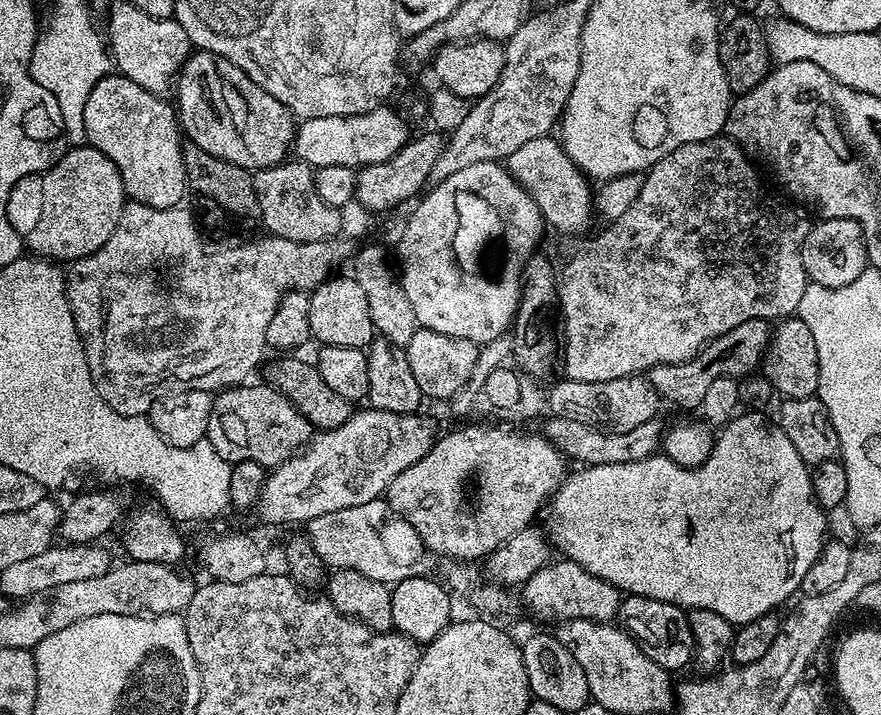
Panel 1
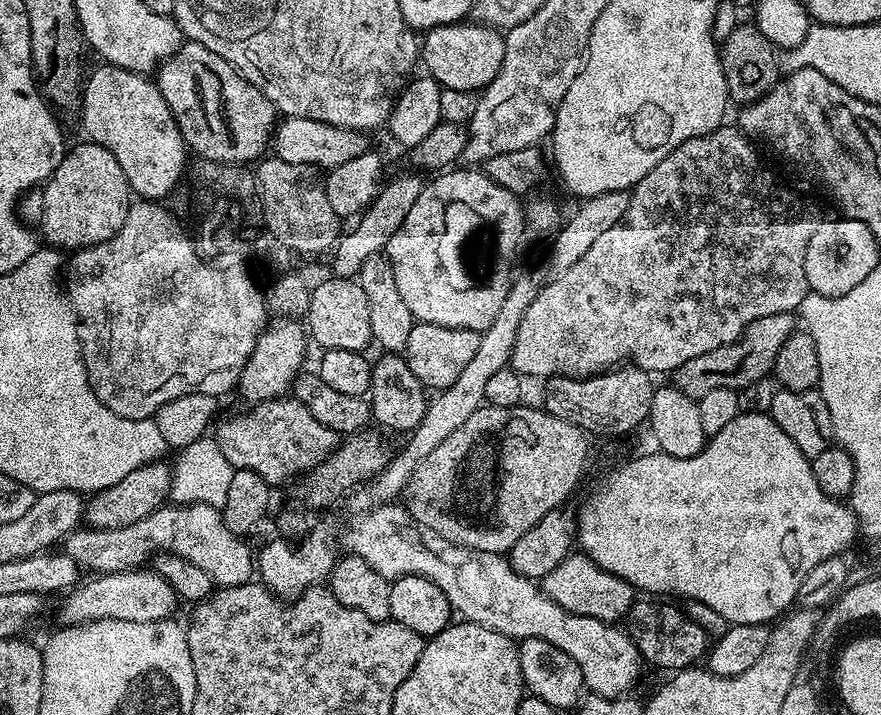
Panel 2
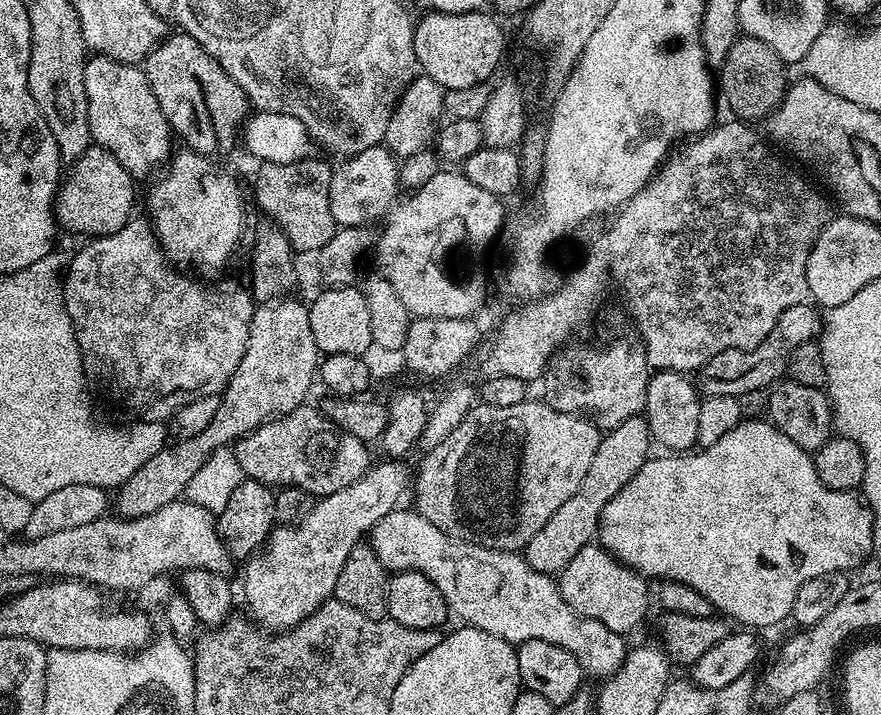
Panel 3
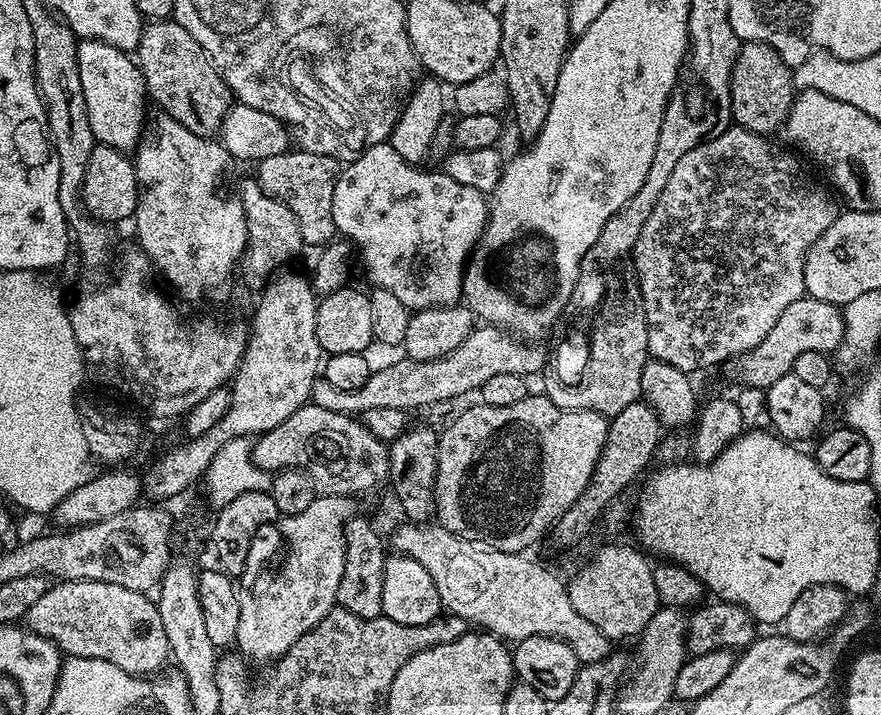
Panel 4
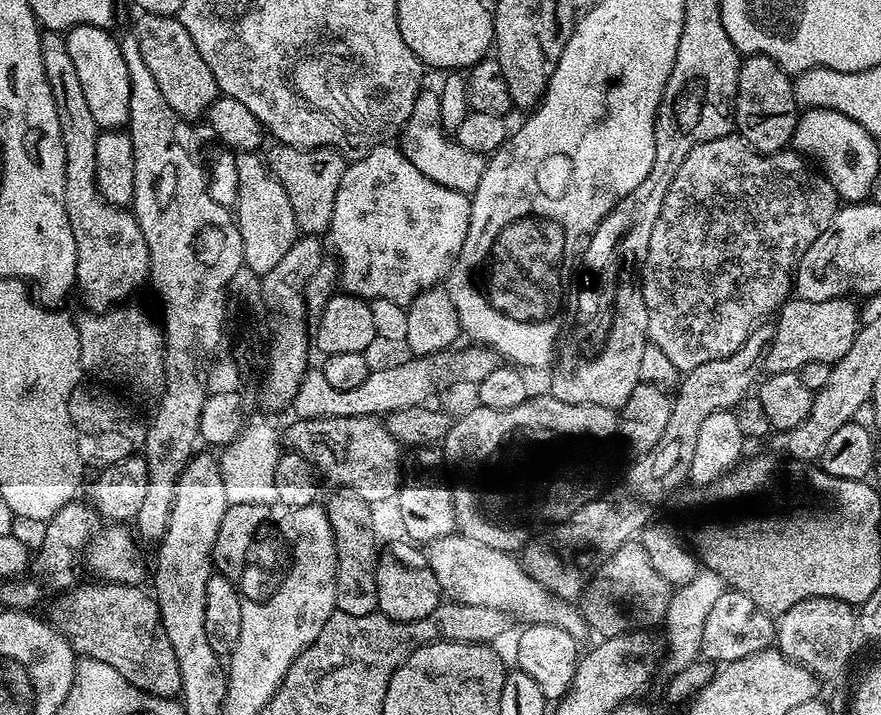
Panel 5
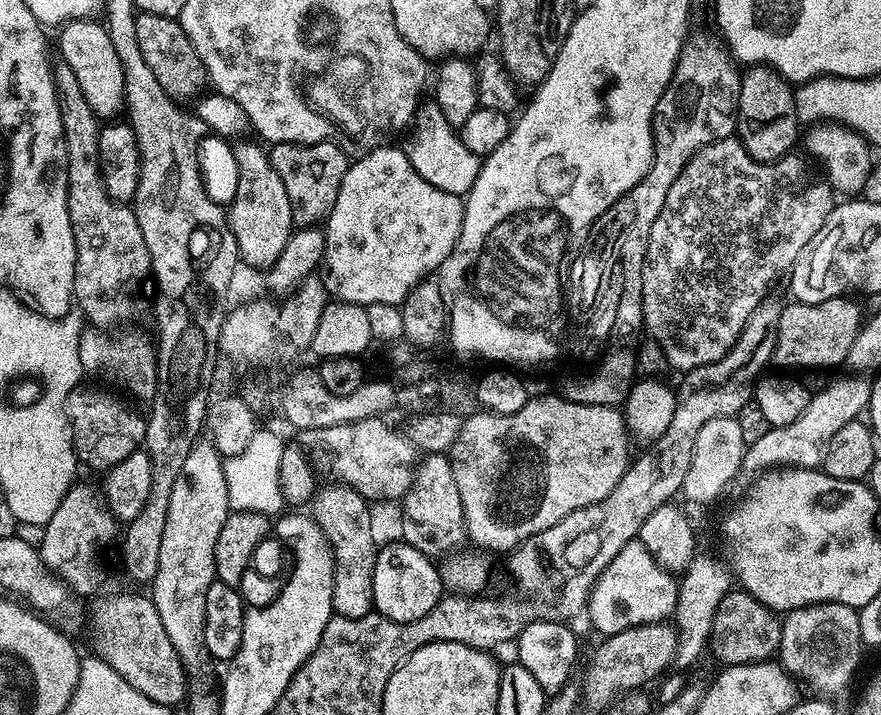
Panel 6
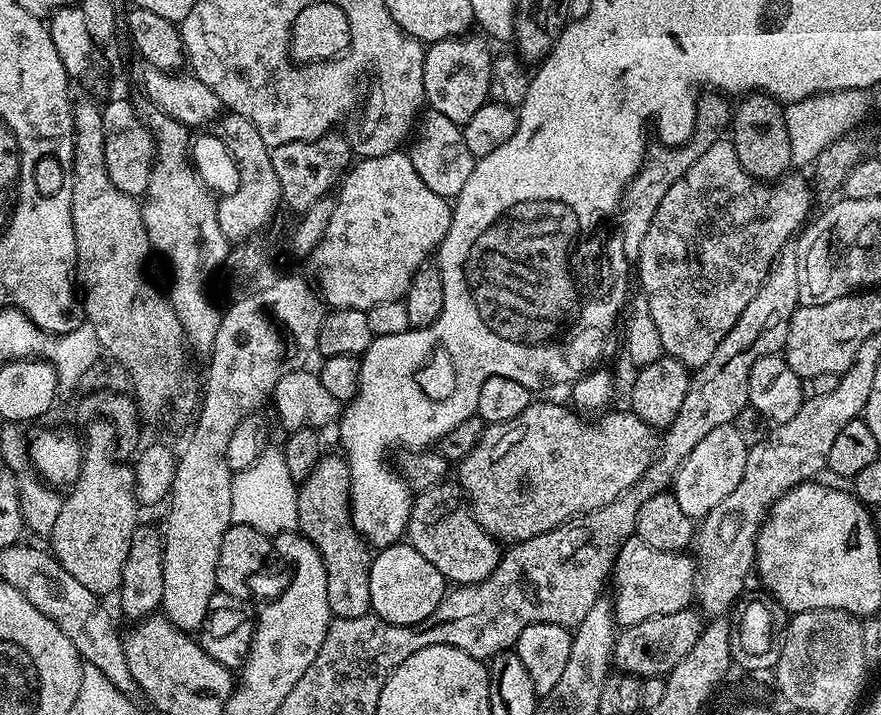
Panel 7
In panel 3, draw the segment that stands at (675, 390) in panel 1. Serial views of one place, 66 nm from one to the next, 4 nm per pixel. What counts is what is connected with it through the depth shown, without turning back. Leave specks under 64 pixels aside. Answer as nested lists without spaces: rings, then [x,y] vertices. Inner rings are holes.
[[[811,303],[790,306],[768,334],[750,350],[722,350],[698,370],[698,388],[704,396],[735,396],[749,390],[769,389],[787,373],[791,356],[803,344],[813,343],[822,331],[822,316]]]

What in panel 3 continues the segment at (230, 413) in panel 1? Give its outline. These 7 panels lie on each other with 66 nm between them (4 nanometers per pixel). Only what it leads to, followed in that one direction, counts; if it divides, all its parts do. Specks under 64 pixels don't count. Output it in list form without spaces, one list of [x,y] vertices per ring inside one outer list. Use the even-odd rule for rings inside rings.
[[[301,406],[285,416],[275,416],[236,441],[234,451],[238,466],[247,479],[281,489],[300,488],[319,498],[342,490],[342,486],[350,486],[350,482],[358,482],[358,478],[368,472],[374,460],[368,453],[369,445],[330,422],[319,407],[308,407]]]

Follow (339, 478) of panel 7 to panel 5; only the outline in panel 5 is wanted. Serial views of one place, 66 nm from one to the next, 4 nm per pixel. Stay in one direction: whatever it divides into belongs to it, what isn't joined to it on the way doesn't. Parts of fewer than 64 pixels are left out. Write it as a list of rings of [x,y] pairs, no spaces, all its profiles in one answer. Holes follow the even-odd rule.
[[[333,491],[326,503],[328,521],[334,530],[338,566],[336,567],[336,611],[365,616],[379,609],[376,563],[381,549],[376,548],[376,520],[372,517],[373,505],[356,492]]]

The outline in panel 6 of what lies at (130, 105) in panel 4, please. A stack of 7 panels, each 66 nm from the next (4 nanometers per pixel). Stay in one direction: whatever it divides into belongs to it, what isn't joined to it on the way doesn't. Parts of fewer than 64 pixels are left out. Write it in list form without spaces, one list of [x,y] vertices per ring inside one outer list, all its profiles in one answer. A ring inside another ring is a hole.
[[[96,18],[69,20],[59,25],[60,57],[59,59],[70,70],[74,70],[74,78],[78,78],[78,86],[82,86],[82,94],[90,110],[101,118],[112,118],[116,111],[124,108],[124,75],[122,62],[118,62],[118,53],[114,51],[114,42],[110,42],[110,34],[103,23]]]

